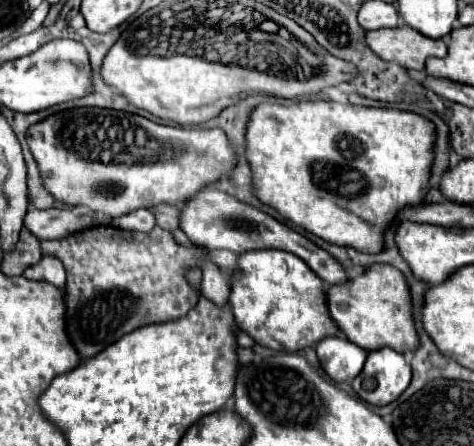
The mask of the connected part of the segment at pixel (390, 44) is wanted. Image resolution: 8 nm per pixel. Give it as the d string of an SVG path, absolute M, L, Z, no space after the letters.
M410 26L366 32L366 42L382 60L396 60L408 70L424 70L426 58L444 58L448 52L444 40L432 40Z

